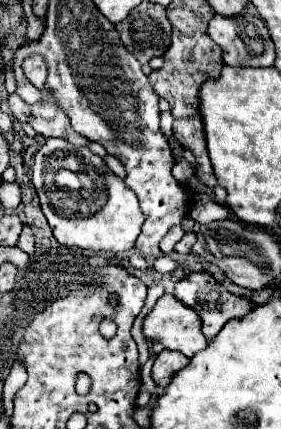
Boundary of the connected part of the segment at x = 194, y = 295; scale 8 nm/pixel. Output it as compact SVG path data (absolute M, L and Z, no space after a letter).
M199 271L199 273L189 273L185 279L175 283L175 297L185 303L187 307L195 309L195 313L201 317L203 321L203 335L207 337L207 341L211 341L221 327L229 321L229 319L239 319L243 315L249 313L249 309L253 309L251 301L247 297L241 295L233 295L229 293L219 281L215 281L215 277L207 271Z

